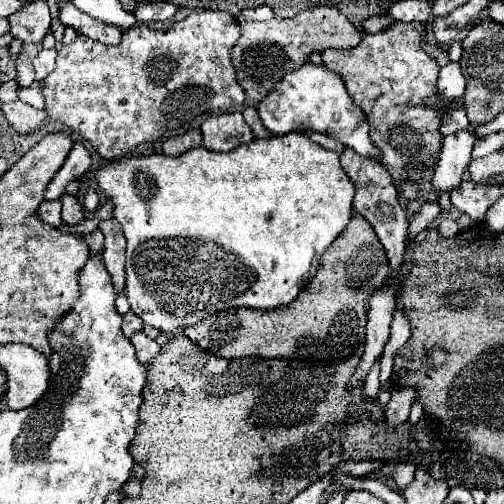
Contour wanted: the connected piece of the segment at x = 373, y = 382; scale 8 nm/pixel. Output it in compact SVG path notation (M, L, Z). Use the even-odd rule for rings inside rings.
M379 364L371 368L371 374L367 374L365 384L363 384L363 400L365 402L375 402L375 396L379 392Z

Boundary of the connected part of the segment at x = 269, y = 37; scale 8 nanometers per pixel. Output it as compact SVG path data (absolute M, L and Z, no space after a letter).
M317 6L293 18L255 22L239 16L237 22L241 38L231 50L231 62L235 66L237 82L253 104L259 104L273 90L279 78L301 68L309 60L311 52L323 52L327 48L355 48L363 38L363 34L341 12L329 6Z

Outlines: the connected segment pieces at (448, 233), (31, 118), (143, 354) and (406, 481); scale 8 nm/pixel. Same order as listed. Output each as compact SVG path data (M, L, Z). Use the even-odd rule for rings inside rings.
M443 218L441 220L441 224L439 224L439 232L441 232L441 236L445 236L445 238L453 238L455 234L457 234L457 222L453 220L453 218Z
M21 100L19 102L2 103L1 112L5 114L9 126L21 136L27 136L27 134L39 130L47 122L45 110L37 110L37 108L25 104Z
M135 332L135 334L131 336L131 344L135 346L135 356L137 356L137 360L139 360L141 364L149 364L149 362L157 356L157 352L159 352L159 348L161 348L155 340L147 338L143 332Z
M411 462L397 464L393 470L393 482L395 482L397 490L405 492L405 488L413 482L413 476L415 476L415 464L411 464Z

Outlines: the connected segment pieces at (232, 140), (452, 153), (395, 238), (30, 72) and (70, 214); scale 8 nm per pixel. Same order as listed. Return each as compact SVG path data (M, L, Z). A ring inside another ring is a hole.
M241 112L211 116L201 124L203 146L211 152L231 152L241 144L255 140Z
M459 132L445 136L443 152L437 162L435 174L431 178L431 188L439 196L441 192L453 192L459 188L465 168L469 166L471 152L473 152L473 136L469 132Z
M347 146L343 148L343 154L341 154L341 166L357 186L355 212L361 214L373 226L377 238L381 240L381 244L387 250L391 270L399 270L399 266L403 262L405 240L407 240L407 218L405 218L405 210L397 202L397 190L395 190L391 174L377 160L363 158L353 148L347 148Z
M17 62L17 80L19 80L19 86L21 88L29 88L35 80L35 70L33 66L27 66L23 62Z
M63 194L59 200L63 204L61 216L63 216L63 222L65 224L79 224L79 222L83 222L83 218L85 218L83 216L83 204L75 196Z

